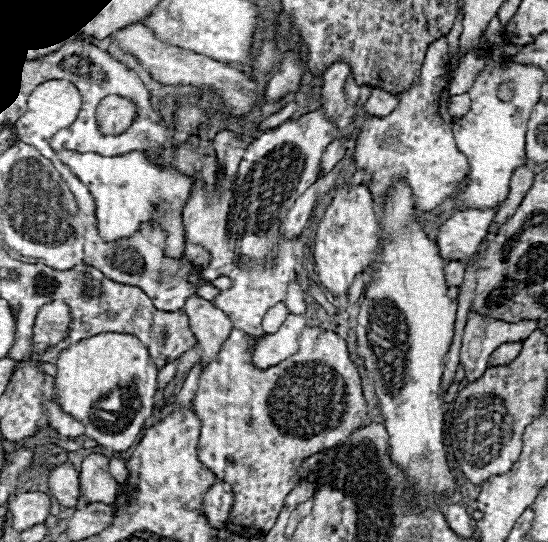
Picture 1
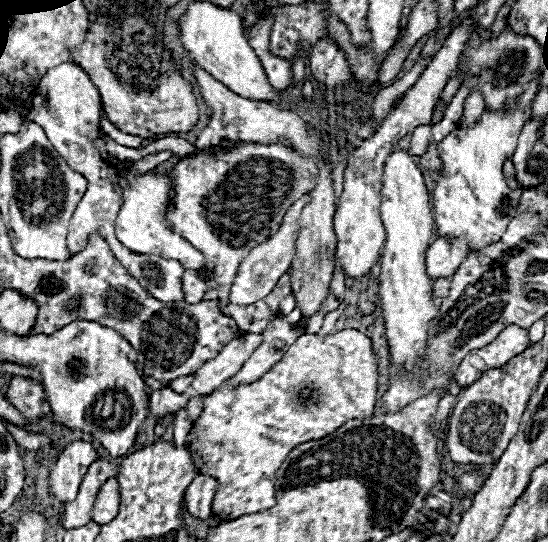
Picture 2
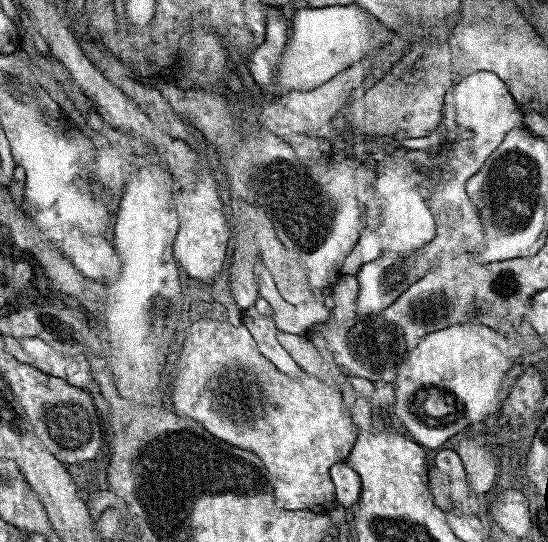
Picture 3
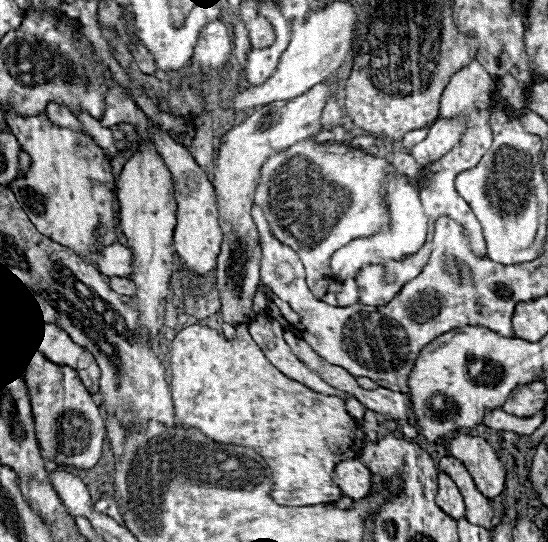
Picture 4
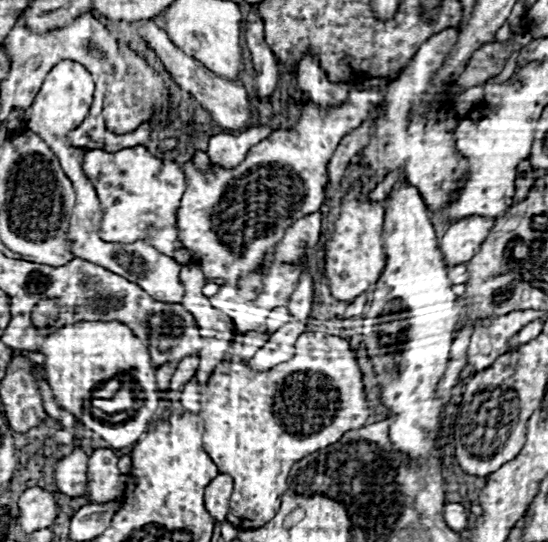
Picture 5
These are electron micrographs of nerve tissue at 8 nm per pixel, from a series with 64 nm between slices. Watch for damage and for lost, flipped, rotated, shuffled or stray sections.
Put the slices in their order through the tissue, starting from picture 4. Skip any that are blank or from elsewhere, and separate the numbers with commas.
4, 2, 3, 5, 1

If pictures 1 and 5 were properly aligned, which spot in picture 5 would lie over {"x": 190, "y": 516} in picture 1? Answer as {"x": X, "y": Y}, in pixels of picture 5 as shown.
{"x": 195, "y": 506}

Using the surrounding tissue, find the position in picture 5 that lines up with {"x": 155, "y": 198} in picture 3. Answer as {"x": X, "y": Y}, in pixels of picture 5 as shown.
{"x": 395, "y": 205}

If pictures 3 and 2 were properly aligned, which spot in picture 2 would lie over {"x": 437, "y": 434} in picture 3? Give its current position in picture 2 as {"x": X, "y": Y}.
{"x": 110, "y": 443}

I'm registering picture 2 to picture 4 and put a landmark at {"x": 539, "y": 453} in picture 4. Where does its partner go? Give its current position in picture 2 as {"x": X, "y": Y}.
{"x": 15, "y": 453}

